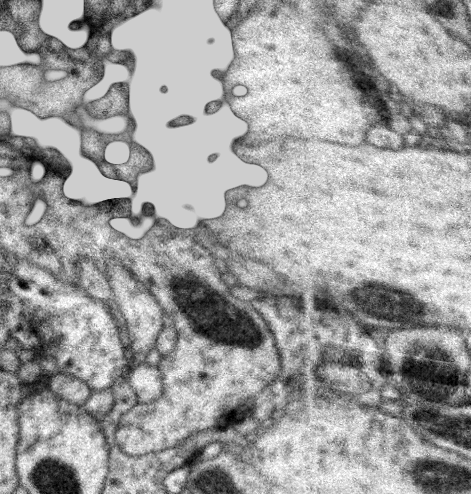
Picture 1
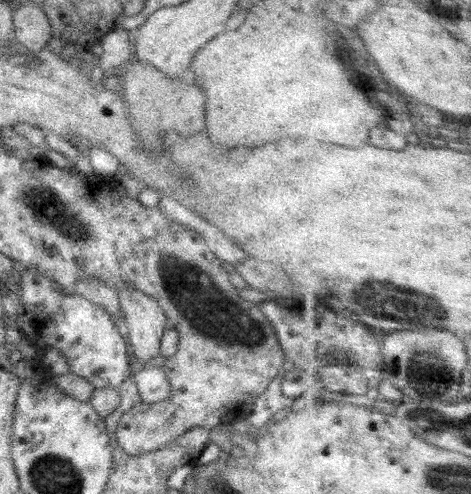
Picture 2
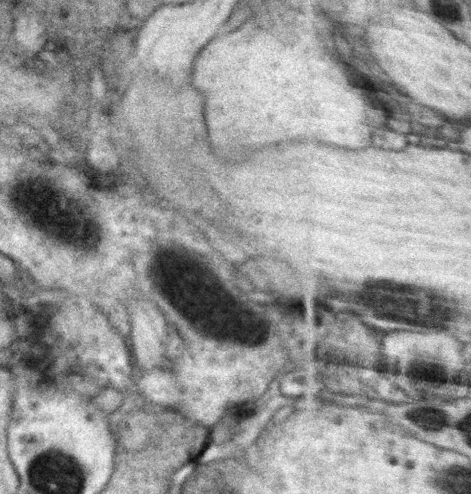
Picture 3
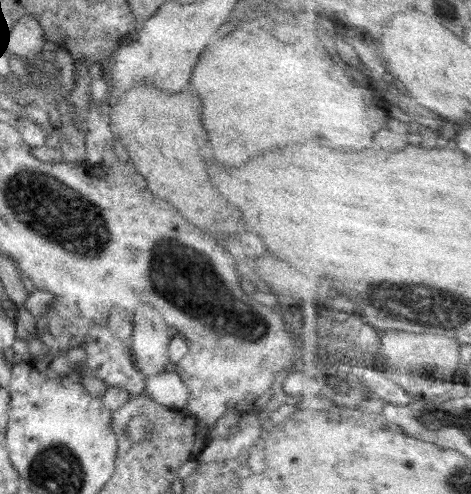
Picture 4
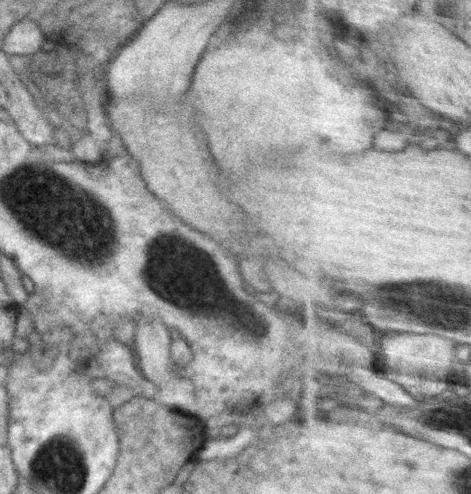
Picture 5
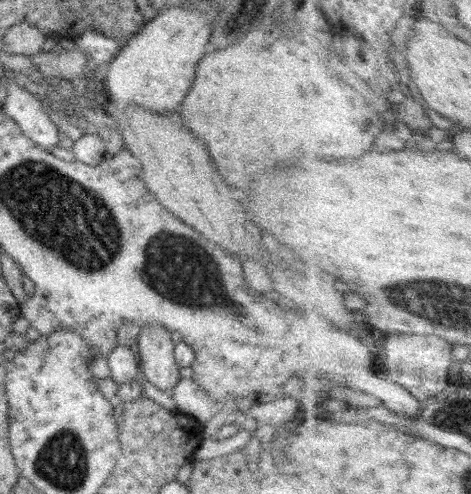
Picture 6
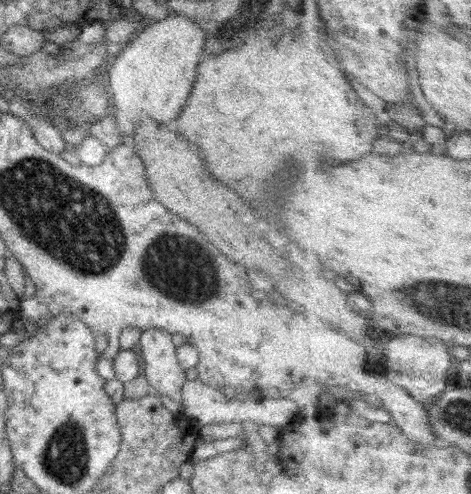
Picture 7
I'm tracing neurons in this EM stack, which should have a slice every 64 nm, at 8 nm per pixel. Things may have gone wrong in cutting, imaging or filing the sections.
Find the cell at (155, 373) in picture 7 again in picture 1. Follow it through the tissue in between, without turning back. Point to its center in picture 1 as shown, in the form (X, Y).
(144, 315)

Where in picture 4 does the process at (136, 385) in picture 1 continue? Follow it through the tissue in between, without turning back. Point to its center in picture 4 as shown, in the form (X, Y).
(169, 390)

